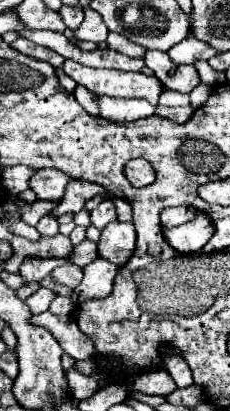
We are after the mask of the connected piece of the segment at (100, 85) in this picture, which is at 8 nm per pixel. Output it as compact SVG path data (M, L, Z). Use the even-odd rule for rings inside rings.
M65 60L63 70L77 84L83 84L99 96L113 98L143 98L157 104L163 84L155 76L141 72L123 72L114 69L87 68L75 60Z

